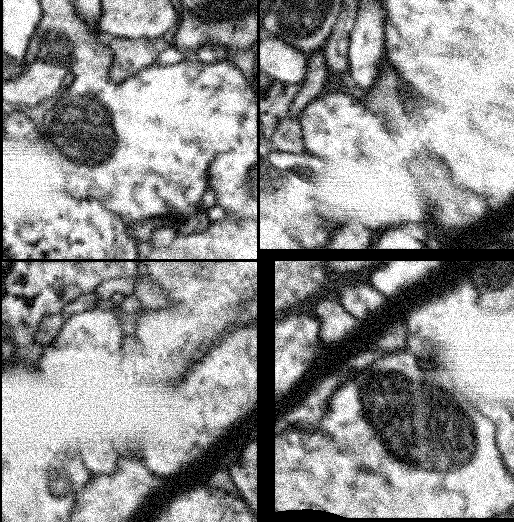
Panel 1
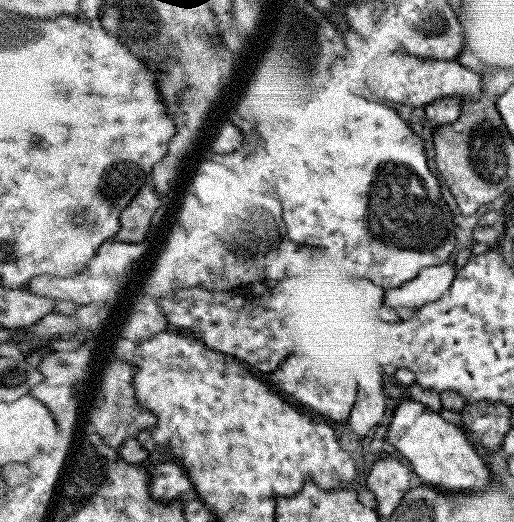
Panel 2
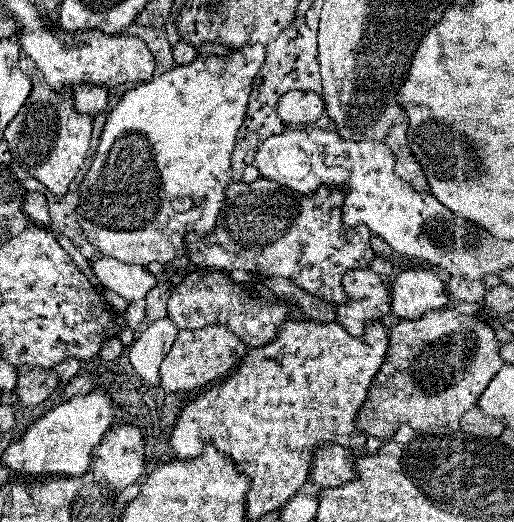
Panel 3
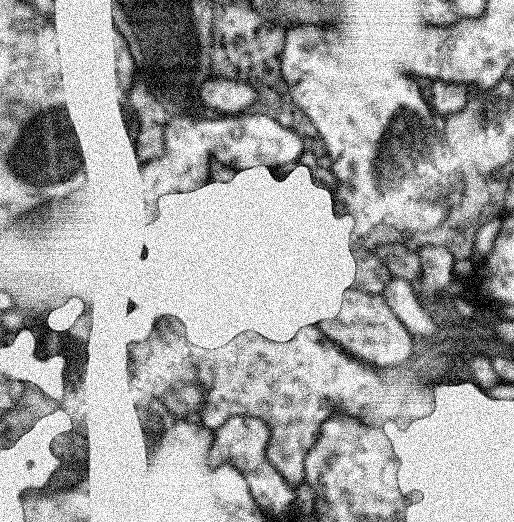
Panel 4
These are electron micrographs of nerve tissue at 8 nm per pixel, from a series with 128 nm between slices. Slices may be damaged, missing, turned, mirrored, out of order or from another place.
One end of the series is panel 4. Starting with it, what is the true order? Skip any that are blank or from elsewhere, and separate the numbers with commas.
4, 3, 2, 1

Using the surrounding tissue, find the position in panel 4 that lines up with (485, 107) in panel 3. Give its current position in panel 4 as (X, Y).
(18, 99)

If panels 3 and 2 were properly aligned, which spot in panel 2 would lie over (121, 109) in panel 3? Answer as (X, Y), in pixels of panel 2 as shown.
(401, 129)

